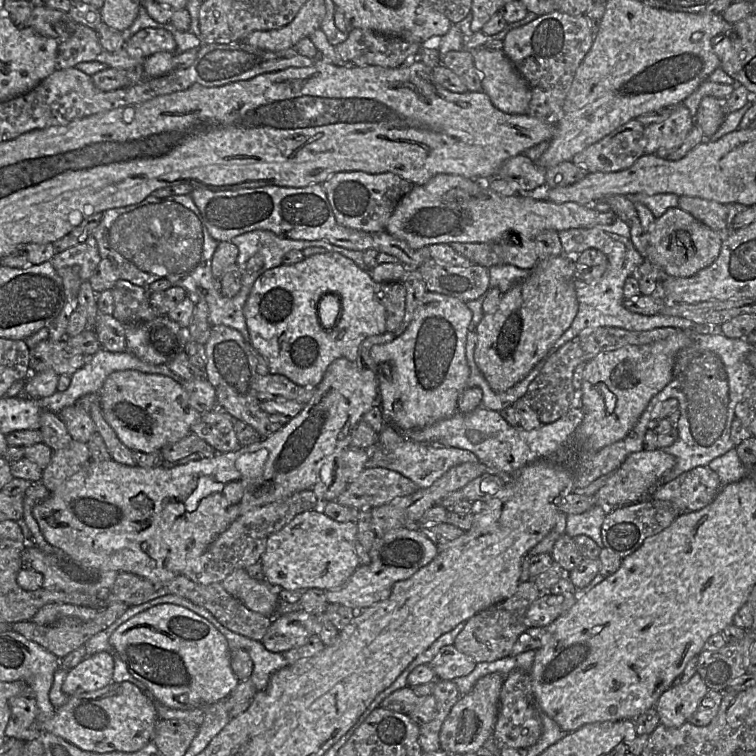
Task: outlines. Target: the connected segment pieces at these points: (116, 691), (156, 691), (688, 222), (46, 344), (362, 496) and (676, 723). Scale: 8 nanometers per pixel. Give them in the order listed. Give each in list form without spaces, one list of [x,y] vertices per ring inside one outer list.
[[[112,682],[93,692],[69,696],[66,704],[56,709],[55,715],[40,725],[40,731],[63,738],[78,748],[95,753],[137,752],[152,742],[154,728],[159,720],[153,702],[130,682]]]
[[[159,604],[136,614],[112,633],[109,642],[129,673],[170,708],[193,709],[203,704],[212,705],[226,699],[240,682],[231,668],[231,651],[226,638],[208,620],[182,606]]]
[[[677,206],[657,218],[649,230],[647,260],[668,277],[691,277],[717,259],[721,244],[722,240],[711,228]]]
[[[47,339],[30,350],[29,363],[31,372],[53,370],[58,375],[72,376],[85,365],[87,358],[73,350],[65,340],[53,342]]]
[[[382,467],[367,468],[348,485],[336,501],[359,511],[371,510],[418,490],[413,481],[396,471]]]
[[[698,673],[686,683],[671,686],[655,704],[660,724],[667,728],[681,727],[695,713],[708,689]]]

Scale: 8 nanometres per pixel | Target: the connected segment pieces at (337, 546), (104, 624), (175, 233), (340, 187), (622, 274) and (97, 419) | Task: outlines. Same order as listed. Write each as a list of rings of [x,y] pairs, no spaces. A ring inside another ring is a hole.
[[[321,507],[296,515],[280,531],[267,537],[267,547],[260,560],[265,582],[276,590],[299,592],[308,589],[328,591],[340,587],[360,566],[355,551],[357,531],[356,522],[337,522],[329,518]]]
[[[112,603],[100,610],[95,618],[83,621],[76,627],[40,626],[32,620],[27,620],[13,623],[12,629],[62,659],[72,651],[84,646],[92,636],[111,626],[128,608],[129,606],[124,603]]]
[[[150,194],[139,203],[109,209],[103,212],[93,236],[101,258],[110,259],[116,265],[121,279],[140,287],[148,287],[158,279],[167,279],[173,286],[184,288],[187,295],[193,298],[195,305],[197,299],[205,299],[212,326],[225,325],[234,328],[250,345],[252,344],[243,308],[256,279],[266,270],[282,265],[283,257],[291,250],[322,247],[328,252],[341,254],[340,246],[325,240],[293,240],[268,230],[243,233],[231,240],[239,250],[236,263],[241,272],[242,286],[234,297],[228,298],[221,293],[220,279],[216,279],[212,273],[212,257],[219,242],[209,234],[191,194],[167,197],[155,197]],[[256,253],[263,256],[262,267],[249,272],[246,270],[247,261]]]
[[[362,171],[337,172],[321,185],[336,221],[347,228],[365,232],[384,231],[399,201],[414,187],[391,172],[372,174]]]
[[[617,217],[615,221],[609,225],[596,225],[587,229],[578,228],[565,230],[558,232],[558,236],[563,249],[562,254],[568,257],[575,257],[587,249],[597,249],[607,256],[608,265],[601,278],[592,282],[576,281],[576,296],[578,301],[577,315],[570,327],[542,358],[549,359],[567,342],[585,332],[592,332],[600,327],[616,327],[628,331],[648,331],[666,327],[691,330],[697,325],[691,320],[682,317],[662,314],[646,316],[631,312],[624,307],[623,287],[625,280],[629,276],[632,276],[631,274],[634,269],[645,261],[631,242],[630,225],[628,223]]]
[[[100,402],[91,404],[90,416],[94,421],[96,432],[103,438],[111,459],[127,466],[136,466],[133,451],[118,438],[112,427],[105,420]]]

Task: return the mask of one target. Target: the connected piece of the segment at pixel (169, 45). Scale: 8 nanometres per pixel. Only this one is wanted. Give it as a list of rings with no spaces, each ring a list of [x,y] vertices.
[[[144,28],[127,36],[125,48],[131,56],[146,58],[156,52],[176,52],[172,34],[162,28]]]

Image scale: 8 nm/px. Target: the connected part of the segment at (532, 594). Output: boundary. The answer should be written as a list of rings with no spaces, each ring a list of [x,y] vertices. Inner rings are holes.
[[[533,580],[520,583],[513,596],[490,606],[467,620],[464,629],[458,634],[453,645],[476,663],[493,662],[510,656],[517,639],[528,629],[525,624],[527,611],[541,594]]]

